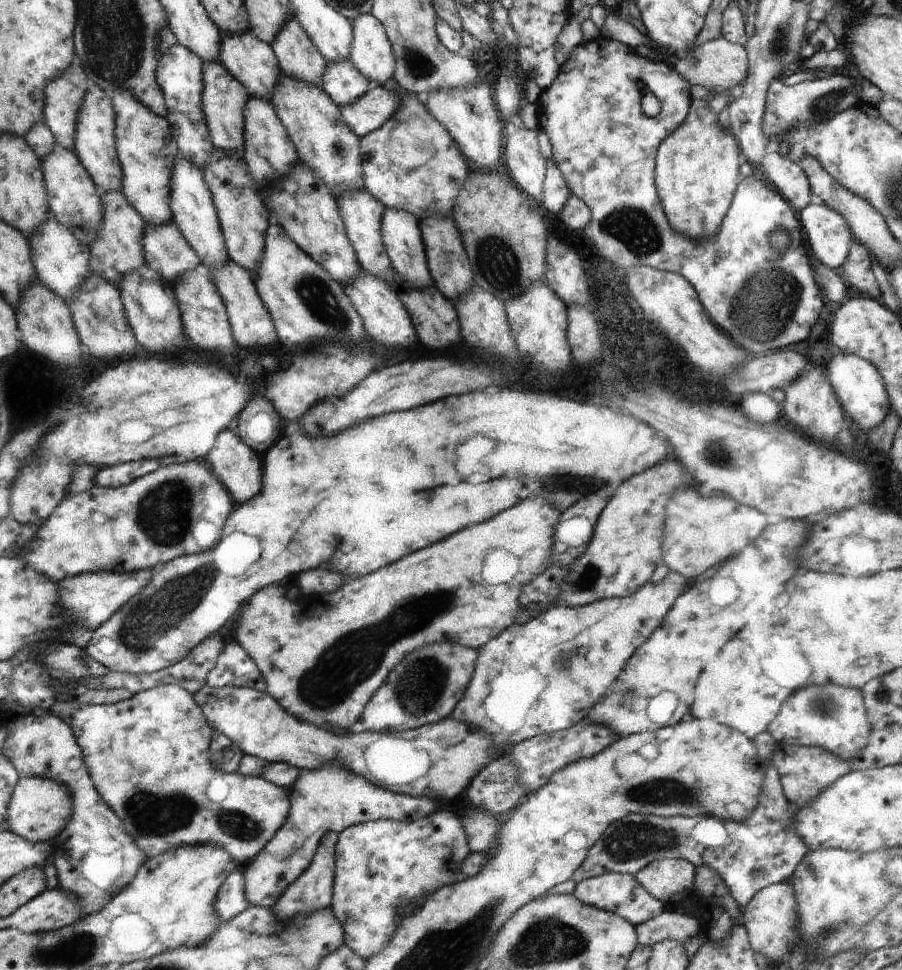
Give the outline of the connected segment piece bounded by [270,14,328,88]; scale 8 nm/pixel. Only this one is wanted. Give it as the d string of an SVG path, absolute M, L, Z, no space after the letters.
M293 14L270 45L276 52L280 72L322 88L328 62Z

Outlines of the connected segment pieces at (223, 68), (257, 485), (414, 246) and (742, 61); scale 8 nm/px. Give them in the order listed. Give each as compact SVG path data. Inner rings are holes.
M220 60L205 61L205 93L203 97L206 118L216 148L242 154L244 148L244 109L250 97L247 88L238 82L235 74Z
M234 426L221 432L218 446L210 452L214 472L227 486L236 502L245 503L262 488L262 464L256 452L234 434Z
M385 209L384 220L381 221L381 233L386 250L393 263L393 270L402 275L402 278L412 287L418 289L429 287L433 284L431 270L426 264L424 254L425 242L422 242L423 232L418 228L418 220L406 209Z
M720 37L694 47L678 58L674 68L690 84L705 86L711 93L729 92L749 76L749 57L745 47Z

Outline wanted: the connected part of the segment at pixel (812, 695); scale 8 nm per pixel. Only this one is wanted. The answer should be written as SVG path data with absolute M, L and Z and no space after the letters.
M837 684L810 685L786 698L781 712L767 729L777 746L820 747L843 759L860 757L870 742L863 692Z

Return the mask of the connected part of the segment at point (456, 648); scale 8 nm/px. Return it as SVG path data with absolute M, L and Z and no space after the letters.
M444 641L434 643L420 650L415 650L412 654L406 655L404 660L398 664L398 670L390 675L390 682L382 687L382 694L374 702L370 702L370 710L364 710L360 722L371 731L407 731L422 725L435 723L450 717L453 710L460 704L468 690L469 682L474 682L474 673L477 670L478 657L481 656L481 649L473 649L470 646L462 646L462 643L454 641Z

